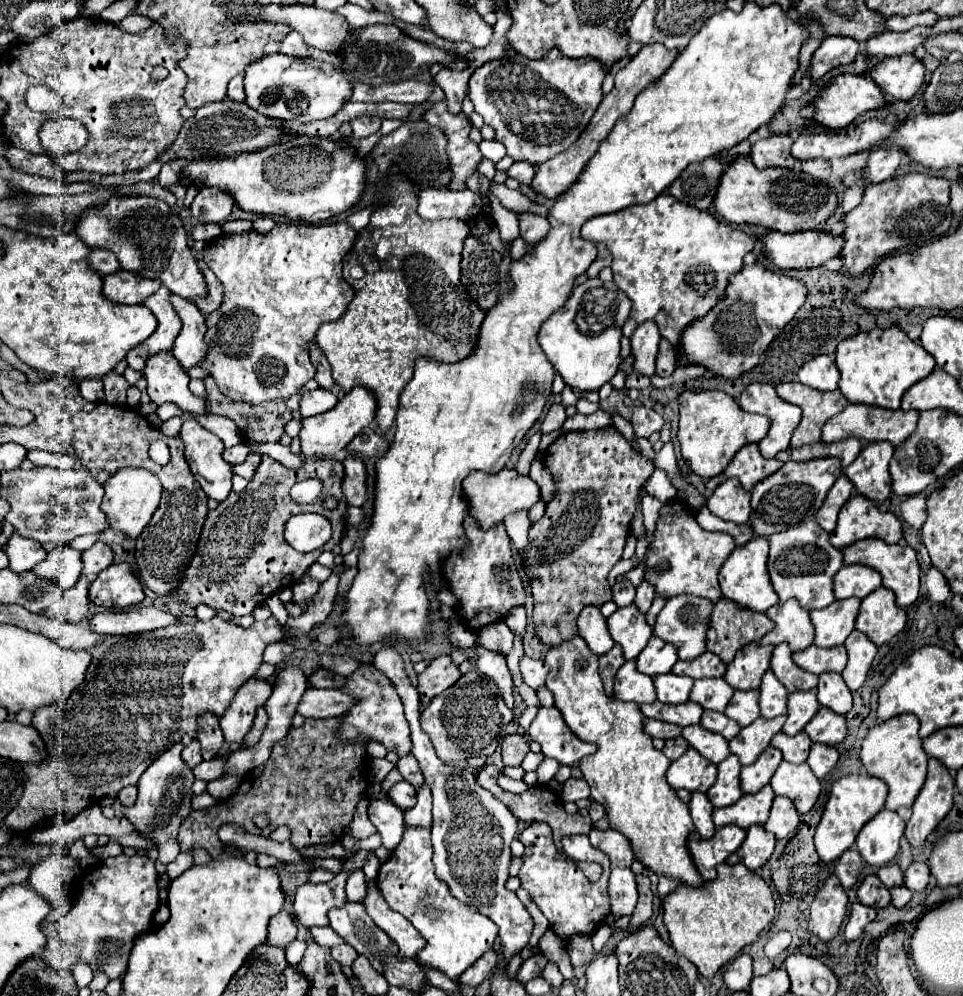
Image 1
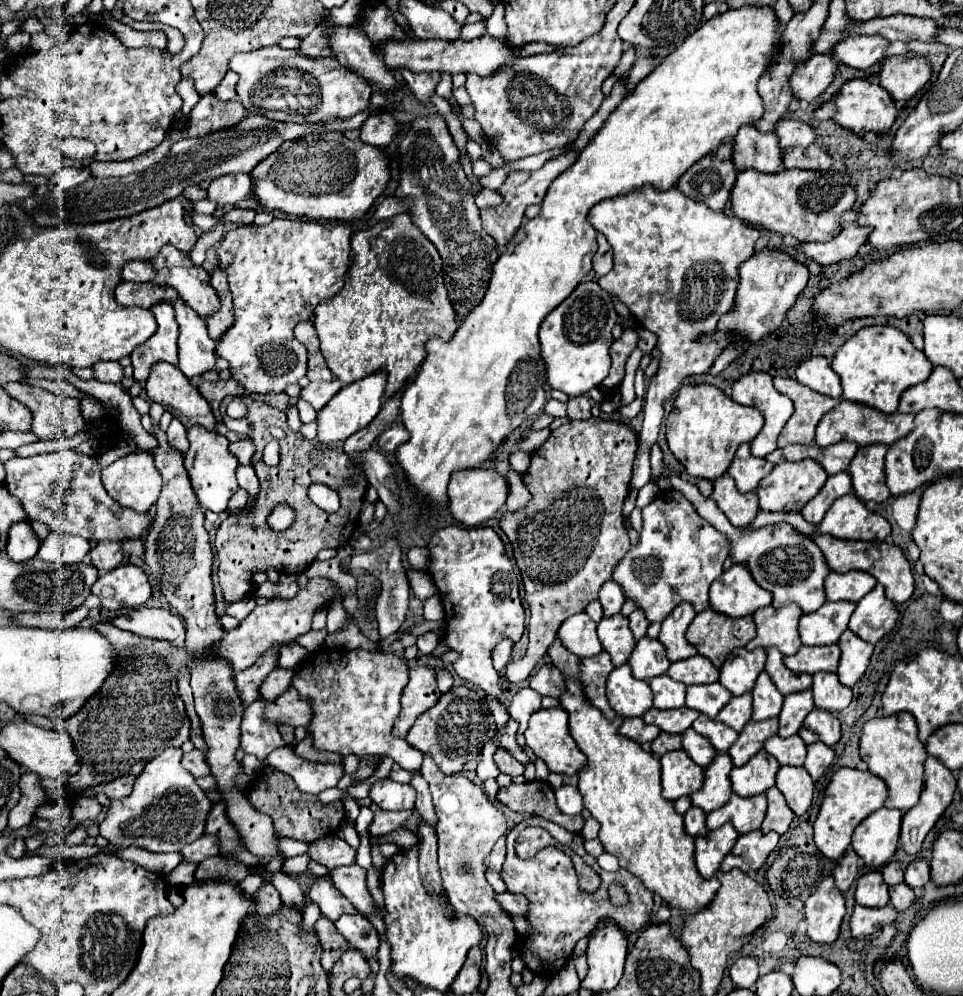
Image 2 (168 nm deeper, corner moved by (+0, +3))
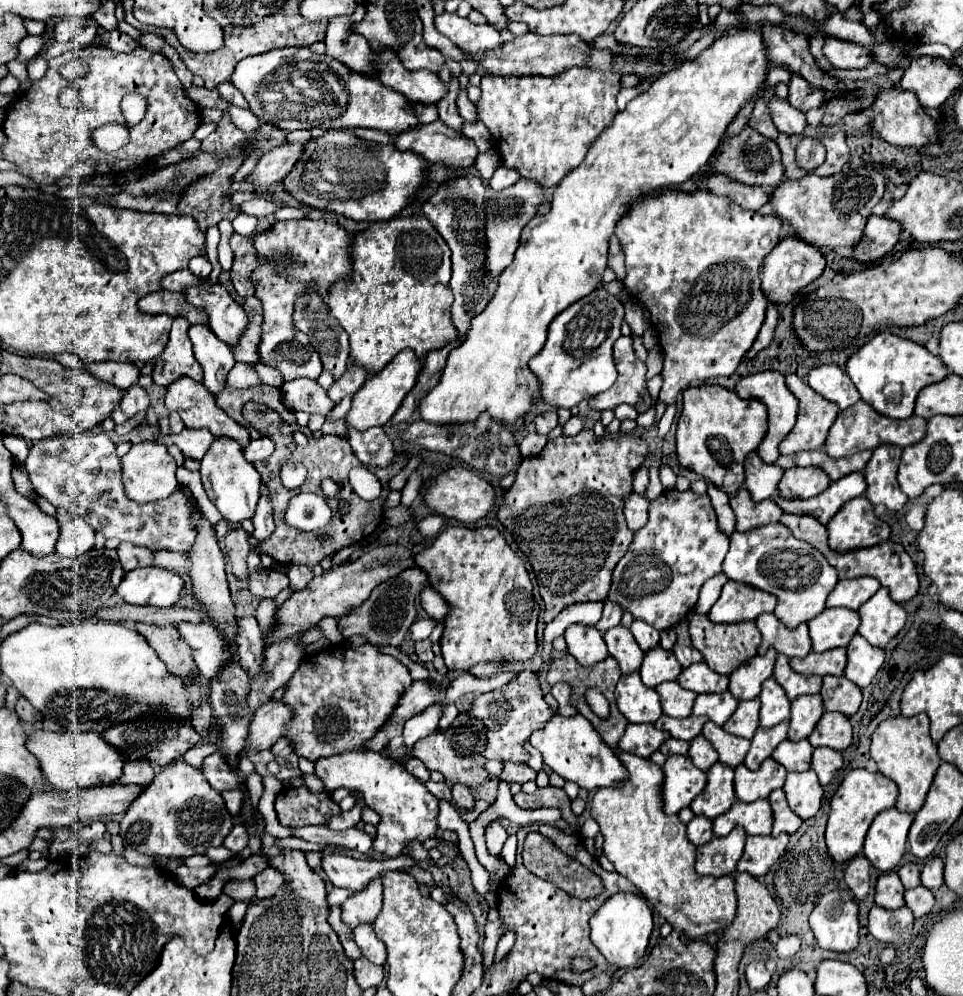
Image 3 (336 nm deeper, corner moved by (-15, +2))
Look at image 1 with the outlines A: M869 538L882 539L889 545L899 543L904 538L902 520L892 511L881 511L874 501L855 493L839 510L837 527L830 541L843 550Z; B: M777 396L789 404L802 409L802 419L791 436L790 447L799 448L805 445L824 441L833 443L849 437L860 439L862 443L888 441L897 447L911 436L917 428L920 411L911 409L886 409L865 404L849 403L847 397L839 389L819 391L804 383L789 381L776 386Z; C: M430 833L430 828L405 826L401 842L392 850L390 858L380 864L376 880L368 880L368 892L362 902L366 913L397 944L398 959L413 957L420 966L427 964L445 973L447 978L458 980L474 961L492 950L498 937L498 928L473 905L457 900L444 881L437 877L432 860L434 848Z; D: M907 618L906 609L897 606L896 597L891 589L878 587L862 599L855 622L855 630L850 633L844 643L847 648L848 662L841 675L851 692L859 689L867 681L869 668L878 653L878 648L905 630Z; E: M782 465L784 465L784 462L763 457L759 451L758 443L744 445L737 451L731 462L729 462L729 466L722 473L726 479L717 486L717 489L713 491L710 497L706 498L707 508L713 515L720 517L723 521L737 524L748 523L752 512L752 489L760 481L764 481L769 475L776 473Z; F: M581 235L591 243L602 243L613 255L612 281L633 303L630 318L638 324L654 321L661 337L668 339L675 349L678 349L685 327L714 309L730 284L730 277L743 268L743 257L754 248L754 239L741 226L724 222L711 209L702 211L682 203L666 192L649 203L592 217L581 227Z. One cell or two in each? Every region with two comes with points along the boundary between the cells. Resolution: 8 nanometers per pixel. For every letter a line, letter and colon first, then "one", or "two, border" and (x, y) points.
A: one
B: two, border (850, 403), (822, 427), (822, 439)
C: two, border (376, 880), (376, 886), (385, 902), (402, 915), (425, 940), (423, 948), (413, 957)
D: two, border (855, 630), (861, 630), (878, 647)
E: two, border (726, 479), (734, 477), (743, 488), (751, 492)
F: one

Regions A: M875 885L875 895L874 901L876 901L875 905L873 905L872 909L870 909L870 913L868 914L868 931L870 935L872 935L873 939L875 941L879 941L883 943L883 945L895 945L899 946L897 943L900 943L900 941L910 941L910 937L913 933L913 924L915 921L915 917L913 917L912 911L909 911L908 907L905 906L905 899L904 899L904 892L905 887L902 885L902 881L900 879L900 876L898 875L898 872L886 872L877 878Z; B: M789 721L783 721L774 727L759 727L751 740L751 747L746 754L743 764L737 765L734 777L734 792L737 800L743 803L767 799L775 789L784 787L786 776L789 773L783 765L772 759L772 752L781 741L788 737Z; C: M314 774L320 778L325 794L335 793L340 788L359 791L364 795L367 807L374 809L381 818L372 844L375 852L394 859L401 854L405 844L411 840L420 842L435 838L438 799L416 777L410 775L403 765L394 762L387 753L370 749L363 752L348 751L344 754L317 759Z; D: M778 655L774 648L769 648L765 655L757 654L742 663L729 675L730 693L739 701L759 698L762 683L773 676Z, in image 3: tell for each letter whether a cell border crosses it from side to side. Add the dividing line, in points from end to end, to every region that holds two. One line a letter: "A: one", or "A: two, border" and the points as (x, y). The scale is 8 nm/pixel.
A: two, border (875, 904), (889, 909), (905, 906)
B: two, border (771, 756), (757, 769), (752, 770), (745, 764), (742, 764)
C: one
D: one

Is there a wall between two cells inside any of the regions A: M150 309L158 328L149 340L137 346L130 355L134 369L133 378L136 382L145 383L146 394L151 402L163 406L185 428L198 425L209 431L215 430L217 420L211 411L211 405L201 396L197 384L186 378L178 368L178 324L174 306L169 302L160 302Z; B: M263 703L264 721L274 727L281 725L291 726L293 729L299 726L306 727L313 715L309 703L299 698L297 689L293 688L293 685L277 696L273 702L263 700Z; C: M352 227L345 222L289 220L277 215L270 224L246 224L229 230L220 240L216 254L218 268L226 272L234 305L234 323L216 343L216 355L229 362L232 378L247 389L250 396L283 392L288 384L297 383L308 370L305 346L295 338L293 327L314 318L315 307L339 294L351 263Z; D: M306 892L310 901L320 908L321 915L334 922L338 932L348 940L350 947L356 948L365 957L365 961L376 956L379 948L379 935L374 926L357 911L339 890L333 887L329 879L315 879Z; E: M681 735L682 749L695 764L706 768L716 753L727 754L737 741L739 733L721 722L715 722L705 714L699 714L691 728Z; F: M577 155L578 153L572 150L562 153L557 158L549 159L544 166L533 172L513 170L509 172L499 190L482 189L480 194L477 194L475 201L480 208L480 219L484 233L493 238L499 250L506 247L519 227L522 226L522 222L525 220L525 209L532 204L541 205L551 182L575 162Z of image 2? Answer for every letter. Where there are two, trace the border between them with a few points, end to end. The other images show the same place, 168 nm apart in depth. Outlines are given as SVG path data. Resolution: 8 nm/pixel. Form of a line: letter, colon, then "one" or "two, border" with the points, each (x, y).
A: two, border (177, 366), (173, 363), (158, 361), (150, 368), (145, 382)
B: one
C: one
D: two, border (359, 913), (342, 914), (336, 922)
E: two, border (691, 728), (702, 736), (716, 752)
F: two, border (496, 190), (501, 197), (500, 203), (480, 209)

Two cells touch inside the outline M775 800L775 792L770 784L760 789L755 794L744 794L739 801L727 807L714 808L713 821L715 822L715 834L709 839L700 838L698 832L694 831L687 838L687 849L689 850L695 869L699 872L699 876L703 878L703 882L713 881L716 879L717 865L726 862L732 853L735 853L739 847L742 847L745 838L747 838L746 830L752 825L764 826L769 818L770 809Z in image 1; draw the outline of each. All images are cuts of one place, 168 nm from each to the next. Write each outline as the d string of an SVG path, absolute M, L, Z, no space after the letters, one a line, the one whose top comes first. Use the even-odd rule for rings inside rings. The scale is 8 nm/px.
M770 784L755 794L744 794L733 805L714 808L715 827L737 825L740 829L747 830L755 824L764 826L774 800L775 792Z
M737 825L716 828L715 834L709 839L700 838L696 831L688 836L687 849L703 882L716 879L717 865L726 862L732 853L742 847L745 838L746 830Z

